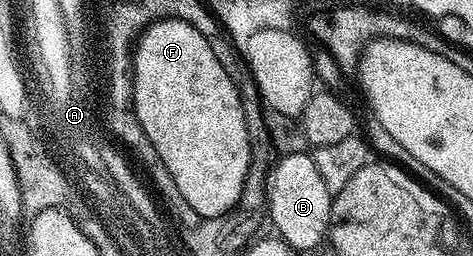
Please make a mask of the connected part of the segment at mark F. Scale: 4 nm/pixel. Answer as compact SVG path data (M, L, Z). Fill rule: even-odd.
M157 21L154 25L150 25L147 29L142 30L136 44L133 46L132 92L132 112L134 117L139 121L140 127L144 129L144 133L148 135L148 139L151 140L152 146L156 149L156 155L163 161L168 175L171 176L170 185L173 188L178 188L178 193L186 200L187 207L192 212L199 213L198 217L202 219L220 217L229 213L237 205L241 197L241 191L244 189L245 176L248 175L248 130L245 127L244 110L241 107L237 87L233 79L229 77L228 71L224 71L224 67L220 67L220 59L216 59L216 55L212 55L212 47L208 47L208 39L204 39L204 35L200 35L200 31L196 31L196 27L192 27L183 21Z

